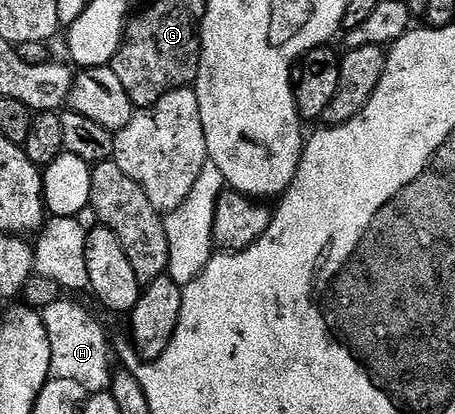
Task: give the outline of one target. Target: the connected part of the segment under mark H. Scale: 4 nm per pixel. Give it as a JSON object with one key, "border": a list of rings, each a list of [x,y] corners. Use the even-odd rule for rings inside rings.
{"border":[[[68,298],[56,300],[41,313],[52,346],[50,377],[79,382],[88,392],[108,391],[112,384],[113,367],[109,362],[109,342],[102,324],[85,307]]]}

